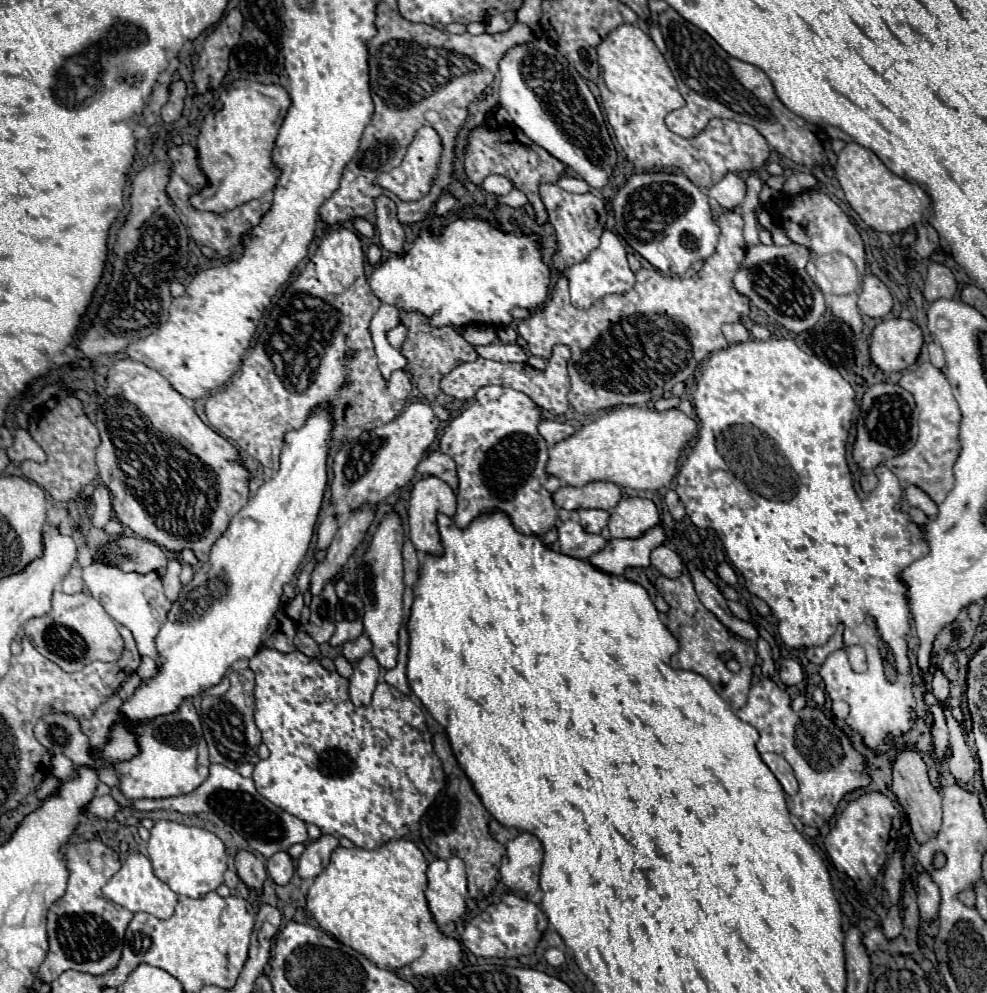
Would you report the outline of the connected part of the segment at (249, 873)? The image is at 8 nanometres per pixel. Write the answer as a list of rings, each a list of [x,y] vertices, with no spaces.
[[[238,851],[236,853],[236,871],[246,885],[254,887],[256,891],[262,889],[262,883],[266,879],[266,867],[252,853],[248,853],[248,851]]]

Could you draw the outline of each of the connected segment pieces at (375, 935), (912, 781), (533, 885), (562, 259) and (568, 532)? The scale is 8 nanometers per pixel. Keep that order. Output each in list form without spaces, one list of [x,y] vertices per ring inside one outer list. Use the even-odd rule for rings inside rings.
[[[394,839],[378,849],[344,849],[338,847],[332,851],[328,867],[314,879],[308,895],[306,905],[322,931],[330,933],[340,943],[352,947],[354,951],[362,953],[366,959],[376,963],[380,969],[388,969],[400,975],[438,975],[448,967],[454,967],[462,959],[460,943],[450,939],[438,931],[438,925],[432,921],[428,911],[428,903],[424,897],[426,889],[426,869],[428,863],[422,851],[406,839]]]
[[[914,751],[900,753],[898,759],[894,761],[892,775],[894,775],[892,791],[896,793],[900,805],[908,813],[908,819],[910,819],[912,831],[914,831],[914,839],[920,845],[924,845],[926,841],[936,837],[936,833],[940,831],[940,825],[942,825],[942,797],[938,795],[938,791],[928,781],[928,769],[926,769],[926,763],[922,761],[920,753],[914,753]]]
[[[520,833],[506,843],[506,855],[502,857],[500,877],[502,883],[514,891],[532,897],[538,891],[538,873],[542,865],[542,845],[532,833]]]
[[[540,183],[540,197],[546,203],[550,221],[558,233],[558,253],[554,255],[556,269],[564,269],[584,261],[586,255],[600,245],[600,235],[604,231],[602,227],[606,225],[604,201],[592,193],[582,193],[582,195],[568,193],[552,183]]]
[[[568,519],[558,525],[558,549],[576,559],[588,559],[590,555],[604,549],[606,539],[602,535],[584,533],[576,521]]]

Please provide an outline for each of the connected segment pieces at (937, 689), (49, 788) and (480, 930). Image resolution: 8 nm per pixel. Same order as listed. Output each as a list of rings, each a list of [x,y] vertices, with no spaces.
[[[936,667],[936,673],[932,675],[932,693],[940,703],[948,703],[948,691],[950,691],[950,683],[944,675],[944,671],[940,667]]]
[[[50,775],[50,777],[46,777],[42,783],[40,783],[40,787],[36,789],[36,795],[38,795],[38,799],[46,799],[48,795],[52,795],[54,791],[56,791],[56,787],[58,787],[58,779],[54,777],[54,775]]]
[[[504,895],[500,903],[486,907],[484,913],[474,917],[466,925],[462,933],[462,943],[476,957],[504,957],[504,959],[520,957],[520,955],[528,955],[534,951],[546,925],[548,925],[548,919],[538,905],[518,895]]]

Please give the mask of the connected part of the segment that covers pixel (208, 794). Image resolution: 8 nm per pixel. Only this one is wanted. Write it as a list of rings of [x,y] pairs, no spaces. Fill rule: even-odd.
[[[210,765],[208,779],[188,795],[168,797],[168,799],[138,799],[138,801],[134,801],[132,807],[138,811],[168,809],[168,811],[178,811],[178,813],[188,813],[188,815],[216,813],[226,823],[230,823],[248,841],[248,845],[254,851],[262,853],[264,857],[270,857],[276,851],[288,851],[288,847],[292,847],[294,843],[308,841],[304,821],[282,811],[278,805],[272,805],[268,799],[260,797],[252,779],[246,779],[238,771],[232,771],[224,765]]]

